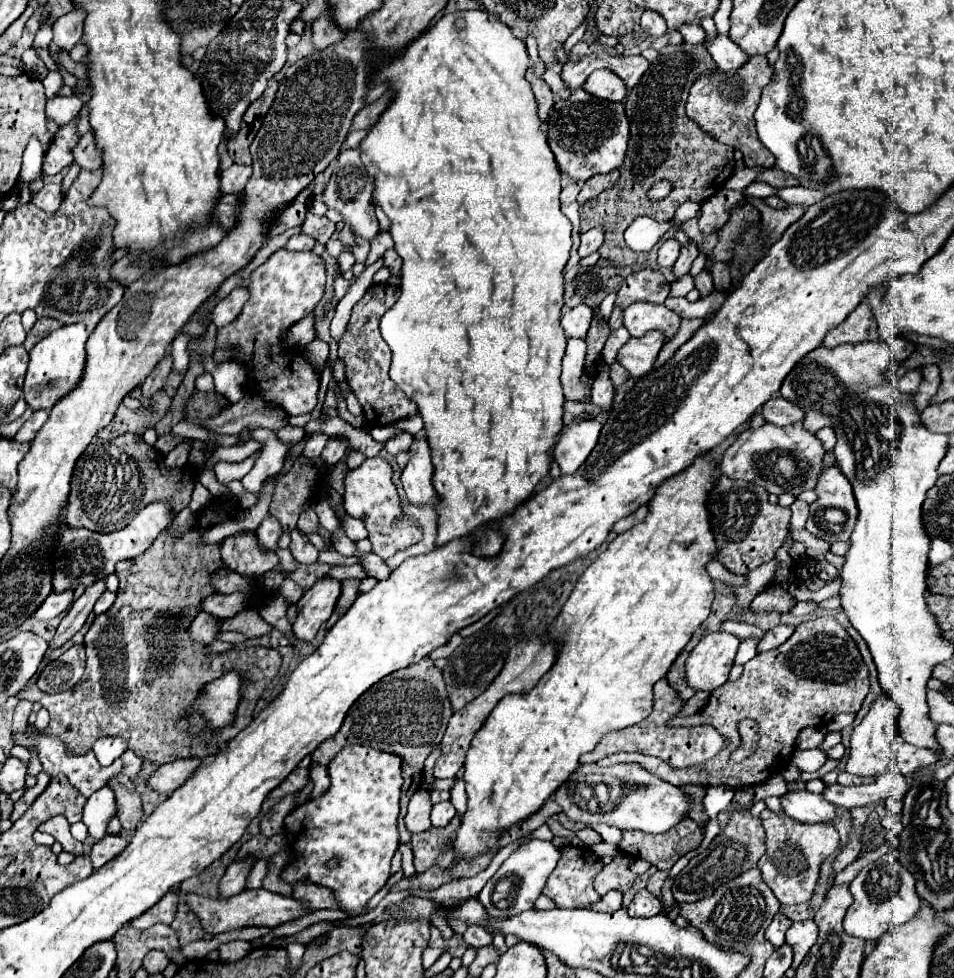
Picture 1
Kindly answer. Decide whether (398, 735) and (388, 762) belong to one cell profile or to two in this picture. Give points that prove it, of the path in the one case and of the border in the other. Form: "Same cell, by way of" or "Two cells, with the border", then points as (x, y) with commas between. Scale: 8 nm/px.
Two cells, with the border (353, 745), (367, 745), (373, 747), (374, 749), (379, 749), (380, 751), (394, 753), (394, 755), (399, 755), (402, 758), (403, 785), (400, 800)

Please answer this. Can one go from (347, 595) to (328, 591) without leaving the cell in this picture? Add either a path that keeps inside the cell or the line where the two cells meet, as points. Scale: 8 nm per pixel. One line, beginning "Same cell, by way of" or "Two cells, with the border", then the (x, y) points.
Two cells, with the border (324, 627), (326, 621), (330, 619), (332, 613), (334, 612), (334, 607), (336, 606), (338, 597), (340, 596), (341, 582)

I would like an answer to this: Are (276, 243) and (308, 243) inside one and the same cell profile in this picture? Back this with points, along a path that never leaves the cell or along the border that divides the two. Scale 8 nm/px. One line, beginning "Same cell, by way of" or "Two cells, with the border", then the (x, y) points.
Two cells, with the border (285, 248), (288, 241), (290, 240), (290, 237), (302, 233)

